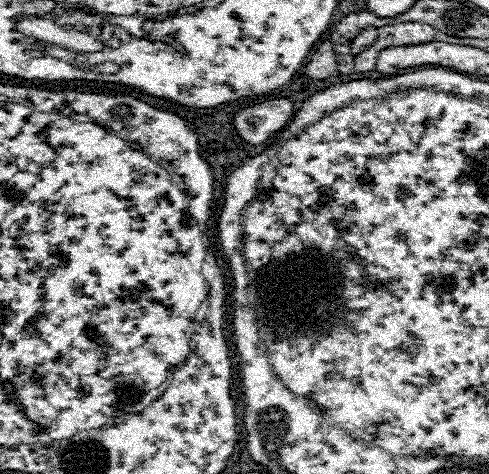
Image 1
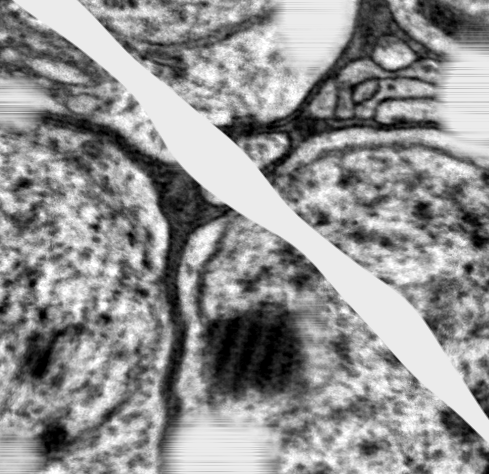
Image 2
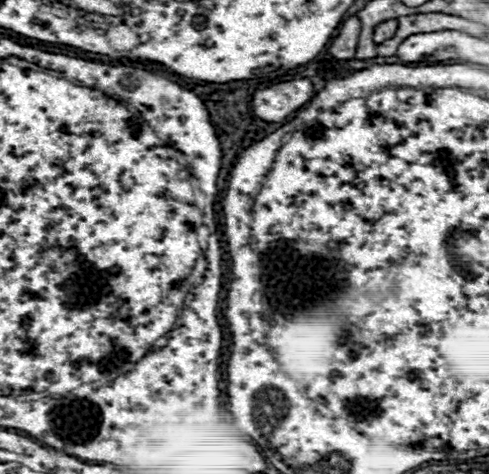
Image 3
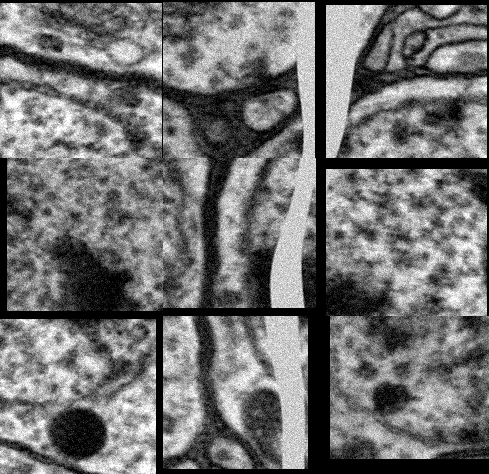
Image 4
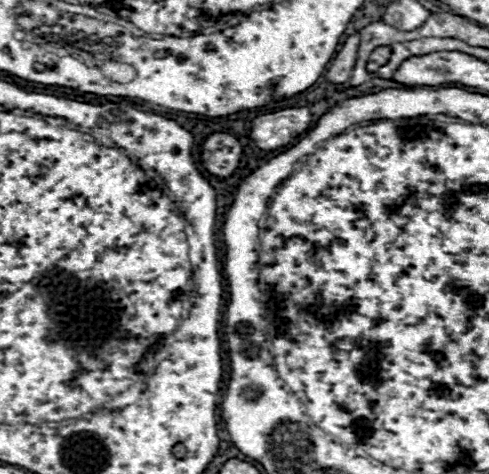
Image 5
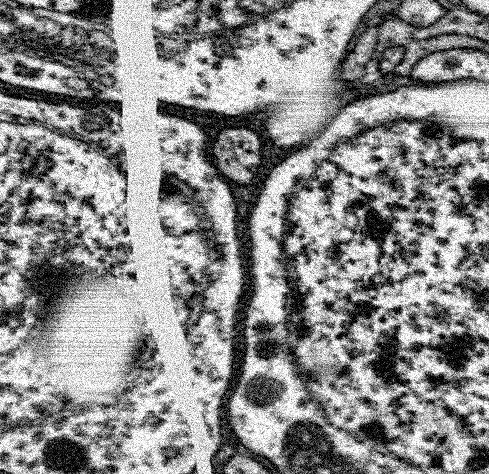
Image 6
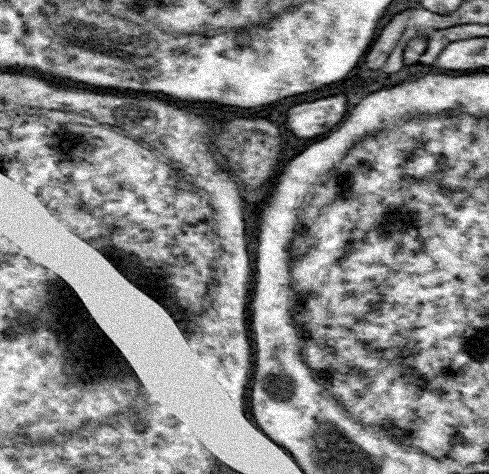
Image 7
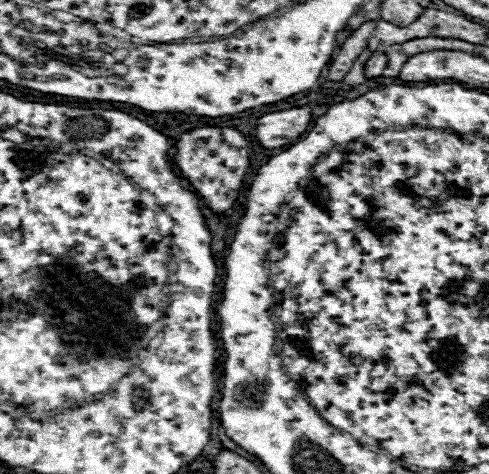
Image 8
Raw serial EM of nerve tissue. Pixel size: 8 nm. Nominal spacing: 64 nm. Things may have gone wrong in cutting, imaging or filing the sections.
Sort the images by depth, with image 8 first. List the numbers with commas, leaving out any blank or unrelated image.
8, 7, 6, 5, 4, 3, 2, 1

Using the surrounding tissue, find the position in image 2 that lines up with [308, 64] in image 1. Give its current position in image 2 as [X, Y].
[309, 104]

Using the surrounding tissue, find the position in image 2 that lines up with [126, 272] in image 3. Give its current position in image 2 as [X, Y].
[79, 336]

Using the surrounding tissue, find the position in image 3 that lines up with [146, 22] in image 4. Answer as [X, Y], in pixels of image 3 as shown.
[144, 8]

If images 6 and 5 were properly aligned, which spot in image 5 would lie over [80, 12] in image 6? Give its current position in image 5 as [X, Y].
[101, 9]

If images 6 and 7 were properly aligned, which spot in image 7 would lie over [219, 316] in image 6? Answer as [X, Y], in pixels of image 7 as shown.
[233, 307]

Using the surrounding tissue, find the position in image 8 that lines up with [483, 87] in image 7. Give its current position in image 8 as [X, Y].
[446, 99]

